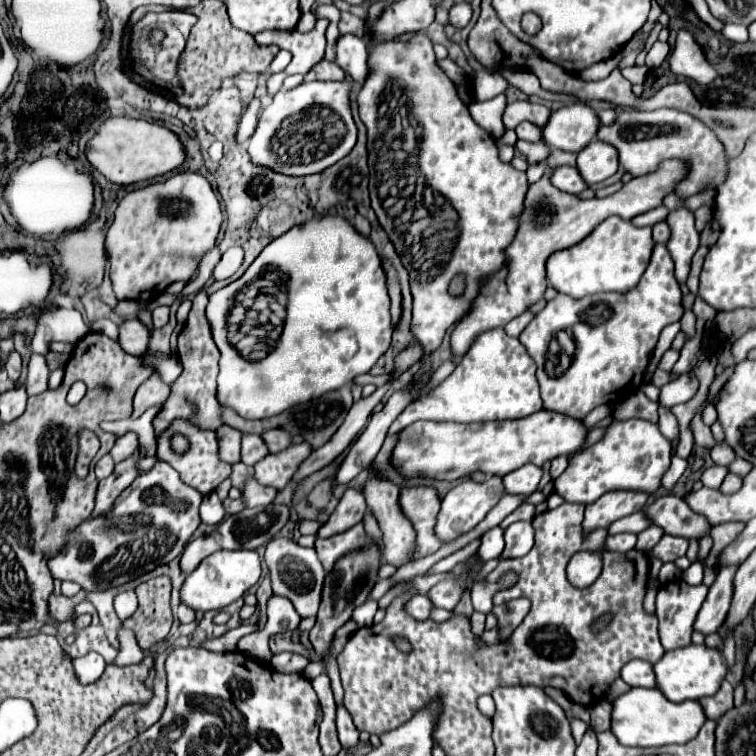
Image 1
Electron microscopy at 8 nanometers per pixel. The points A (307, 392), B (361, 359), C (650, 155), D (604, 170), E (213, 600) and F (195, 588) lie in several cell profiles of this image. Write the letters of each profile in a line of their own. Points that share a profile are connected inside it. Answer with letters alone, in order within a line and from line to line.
A B
C
D
E F

